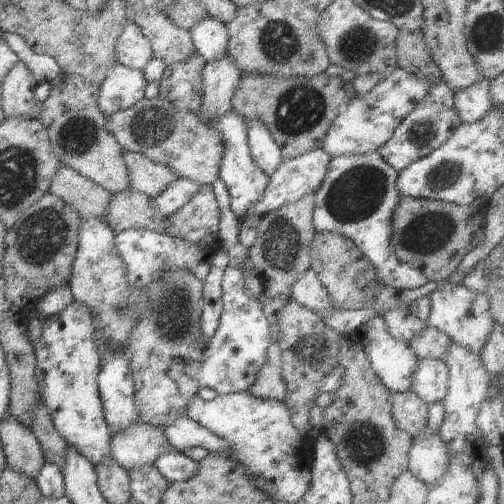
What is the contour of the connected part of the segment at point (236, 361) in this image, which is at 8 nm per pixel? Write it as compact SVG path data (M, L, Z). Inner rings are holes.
M228 266L224 270L221 289L222 314L214 336L203 349L199 370L201 388L212 388L220 396L247 391L254 384L256 374L264 364L267 348L273 342L270 325L262 310L264 299L248 296L244 277L238 268Z

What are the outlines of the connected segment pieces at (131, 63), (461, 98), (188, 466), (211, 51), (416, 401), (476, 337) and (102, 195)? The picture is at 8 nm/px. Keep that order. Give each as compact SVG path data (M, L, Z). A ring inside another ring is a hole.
M130 21L116 40L116 60L124 66L143 70L152 60L153 50L139 26Z
M482 79L464 90L456 90L454 93L455 107L462 123L472 123L484 118L494 105L490 98L488 79Z
M168 450L160 454L154 466L169 483L188 482L198 474L198 462L184 456L180 450Z
M207 14L202 22L198 22L189 31L195 52L200 54L207 63L228 55L228 40L230 40L228 30L226 25L214 16Z
M414 391L392 393L391 404L392 418L412 438L427 426L428 405Z
M441 281L437 287L429 296L431 311L427 326L441 330L458 346L480 355L495 325L491 315L491 304L488 295L474 292L462 283L454 284L454 282Z
M64 165L52 177L48 193L61 198L62 202L73 207L82 218L100 218L102 222L106 222L106 208L113 195Z

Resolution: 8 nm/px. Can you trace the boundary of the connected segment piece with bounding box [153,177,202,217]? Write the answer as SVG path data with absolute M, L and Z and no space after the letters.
M180 177L174 180L158 198L153 198L154 206L159 215L169 217L180 210L184 204L190 202L192 196L198 194L200 190L202 190L202 185L198 182Z

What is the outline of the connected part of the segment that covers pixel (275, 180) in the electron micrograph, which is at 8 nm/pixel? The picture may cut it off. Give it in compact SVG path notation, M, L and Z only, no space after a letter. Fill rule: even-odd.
M323 148L310 150L298 158L283 160L282 164L276 168L276 172L269 176L269 183L262 194L262 200L252 208L252 216L262 217L270 211L275 212L287 204L298 202L308 194L315 194L326 178L330 162L332 162L332 157Z

